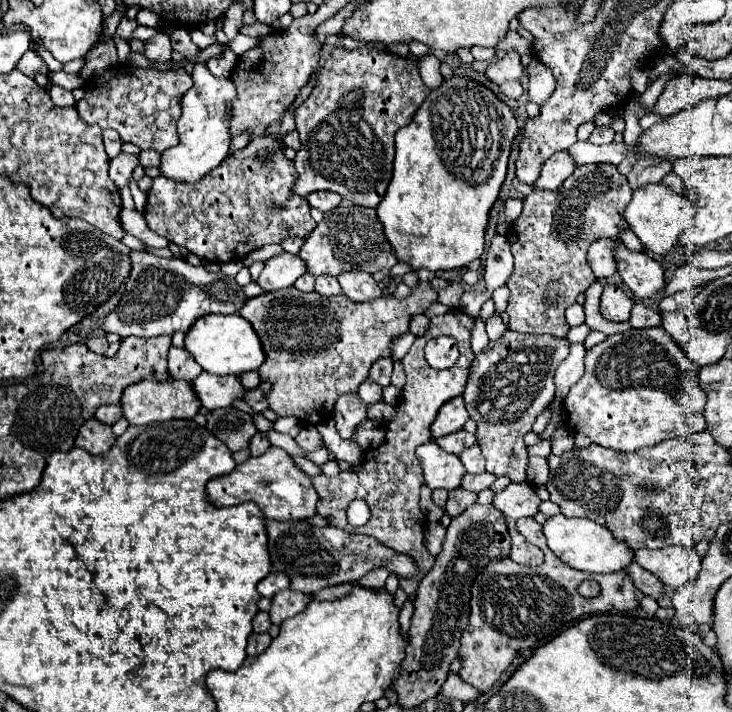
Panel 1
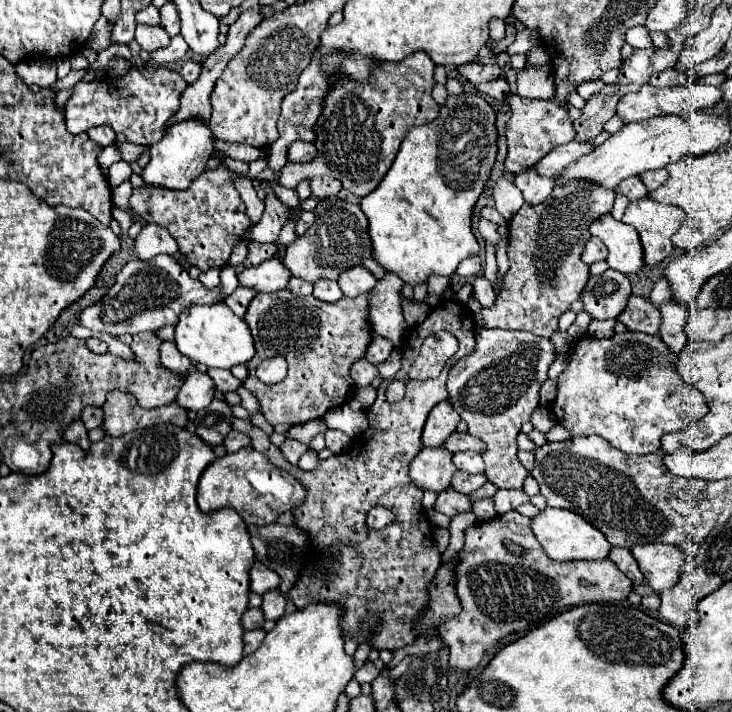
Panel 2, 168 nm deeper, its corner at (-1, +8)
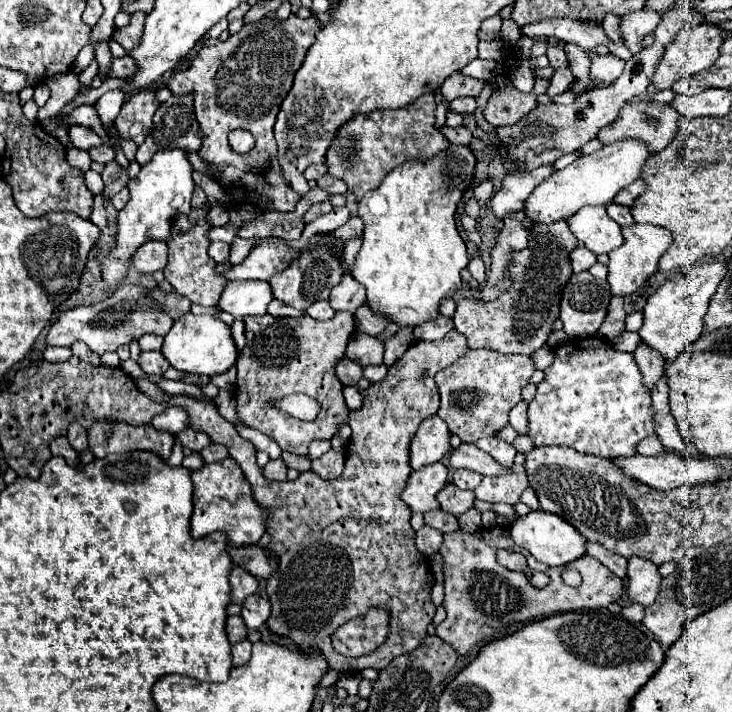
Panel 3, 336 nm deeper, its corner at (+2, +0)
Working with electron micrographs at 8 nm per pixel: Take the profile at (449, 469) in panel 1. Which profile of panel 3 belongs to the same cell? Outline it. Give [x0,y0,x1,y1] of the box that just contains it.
[401,463,449,513]

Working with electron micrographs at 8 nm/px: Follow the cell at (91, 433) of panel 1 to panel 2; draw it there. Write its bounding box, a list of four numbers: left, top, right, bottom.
[64,421,90,449]

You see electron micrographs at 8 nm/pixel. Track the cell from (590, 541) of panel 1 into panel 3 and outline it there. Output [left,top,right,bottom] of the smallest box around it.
[511,511,585,567]

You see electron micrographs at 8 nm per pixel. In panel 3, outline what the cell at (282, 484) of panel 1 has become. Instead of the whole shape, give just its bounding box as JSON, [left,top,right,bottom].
[191,457,265,547]

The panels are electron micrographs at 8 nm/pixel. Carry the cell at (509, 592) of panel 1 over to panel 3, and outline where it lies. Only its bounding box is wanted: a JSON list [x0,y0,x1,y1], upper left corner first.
[437,527,623,655]

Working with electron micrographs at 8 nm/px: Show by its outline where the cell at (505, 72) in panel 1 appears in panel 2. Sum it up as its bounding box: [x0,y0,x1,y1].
[458,61,502,85]

